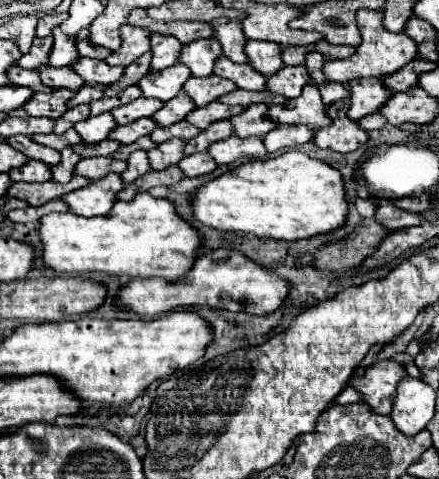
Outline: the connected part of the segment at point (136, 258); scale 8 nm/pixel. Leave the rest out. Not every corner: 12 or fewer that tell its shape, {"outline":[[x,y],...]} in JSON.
{"outline":[[168,199],[40,219],[44,267],[178,281],[200,235]]}

